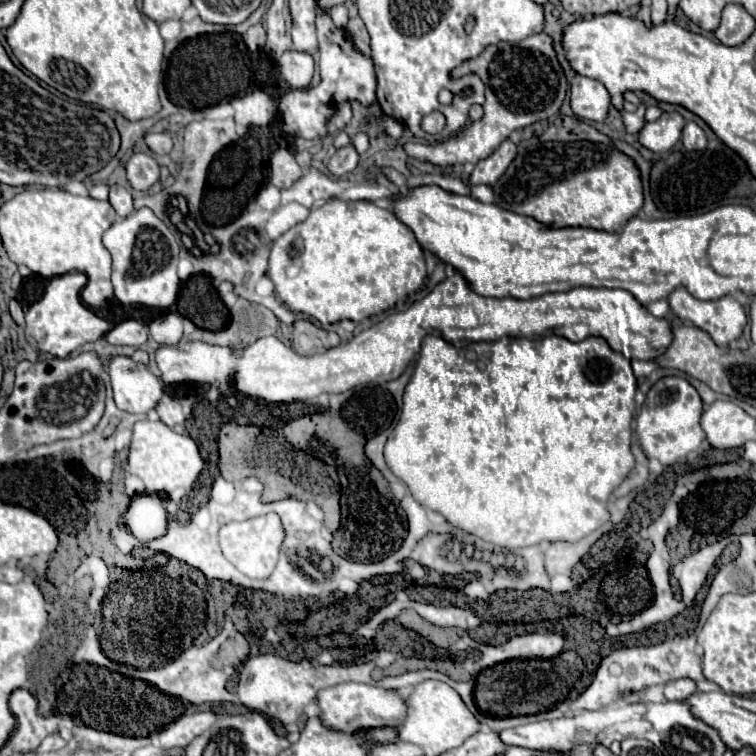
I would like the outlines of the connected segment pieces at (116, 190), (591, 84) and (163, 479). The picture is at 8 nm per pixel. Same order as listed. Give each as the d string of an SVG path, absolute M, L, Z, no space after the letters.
M110 185L110 205L114 207L114 211L120 217L126 217L126 215L130 215L130 211L134 211L132 195L122 185Z
M574 77L570 85L570 105L580 119L604 121L610 105L610 95L600 81Z
M138 421L134 425L128 465L130 465L130 473L138 475L144 481L144 485L148 487L148 491L172 493L176 489L190 491L204 467L204 461L198 453L198 445L194 443L192 437L176 433L162 421Z

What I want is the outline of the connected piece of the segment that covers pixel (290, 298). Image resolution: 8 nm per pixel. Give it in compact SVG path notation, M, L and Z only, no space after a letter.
M328 199L324 205L312 209L306 221L272 243L268 277L276 283L276 293L288 309L310 315L322 325L328 325L342 319L362 321L394 307L406 295L422 291L426 281L426 261L412 229L406 227L394 211L382 209L372 201Z

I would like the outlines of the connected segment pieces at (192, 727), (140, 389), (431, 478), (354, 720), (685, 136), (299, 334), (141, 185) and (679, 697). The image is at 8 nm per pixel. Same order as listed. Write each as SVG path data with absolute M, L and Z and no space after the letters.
M214 709L198 711L192 715L182 715L174 723L170 723L164 731L158 733L158 745L164 749L184 747L194 737L198 737L202 731L206 731L216 721L216 717L218 713Z
M110 357L108 375L114 391L114 403L122 411L148 413L164 395L162 381L150 373L144 363L132 361L132 357Z
M428 335L422 341L420 359L404 389L404 405L402 405L400 421L386 441L384 457L390 471L408 485L412 497L420 505L442 513L450 525L466 533L472 533L488 543L506 549L530 547L542 541L574 543L584 539L586 535L590 535L592 531L596 531L600 525L608 521L610 515L606 511L606 501L610 493L626 479L626 475L634 467L634 457L628 445L628 439L632 437L632 419L636 409L634 393L636 393L636 377L632 373L630 361L622 353L612 351L612 347L602 337L586 337L584 341L578 343L572 343L566 337L558 337L558 335L544 335L536 339L502 337L498 341L480 341L480 343L470 343L466 347L454 347L442 337Z
M340 683L322 689L318 693L318 705L322 721L338 731L354 731L358 727L386 727L406 719L406 699L400 693L364 683Z
M688 121L682 131L682 143L688 151L702 151L706 149L706 133L698 123Z
M304 319L292 323L292 341L294 341L294 351L298 351L300 355L322 353L330 347L340 345L340 337L334 331L320 329Z
M134 153L126 163L126 173L128 173L128 181L134 189L146 191L158 181L160 167L158 167L158 163L154 161L152 155Z
M688 677L668 681L666 687L664 687L664 695L666 695L668 701L684 701L694 691L696 691L696 683L692 679L688 679Z

